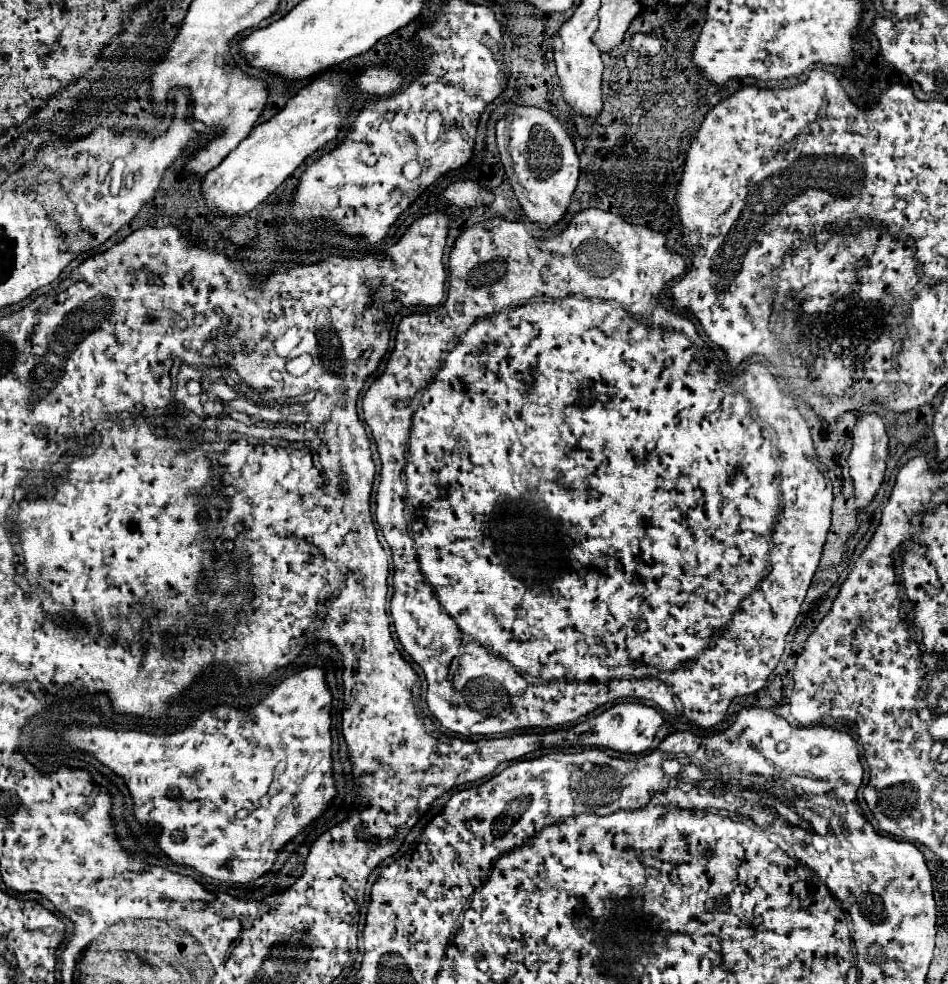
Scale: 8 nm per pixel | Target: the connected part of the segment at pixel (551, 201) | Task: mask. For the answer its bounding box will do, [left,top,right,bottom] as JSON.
[497,106,579,228]

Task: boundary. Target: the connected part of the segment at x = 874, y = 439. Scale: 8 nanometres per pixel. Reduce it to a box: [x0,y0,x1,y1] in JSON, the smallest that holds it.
[847,412,889,508]

